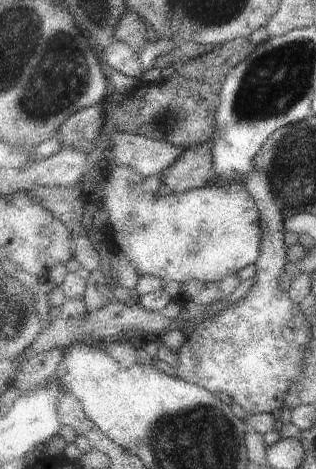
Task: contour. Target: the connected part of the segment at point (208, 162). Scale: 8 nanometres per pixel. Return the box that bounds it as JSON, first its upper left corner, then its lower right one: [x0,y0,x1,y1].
[160,143,218,193]

